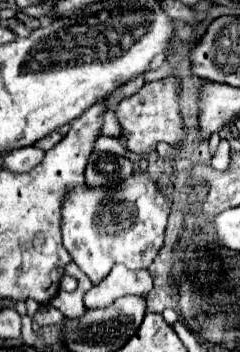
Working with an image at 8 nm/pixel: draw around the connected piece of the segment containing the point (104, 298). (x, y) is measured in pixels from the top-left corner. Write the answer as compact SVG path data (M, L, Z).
M115 266L105 280L85 292L83 302L85 308L101 308L113 304L117 298L127 294L143 296L151 290L151 286L153 278L147 270L129 270L125 266Z

